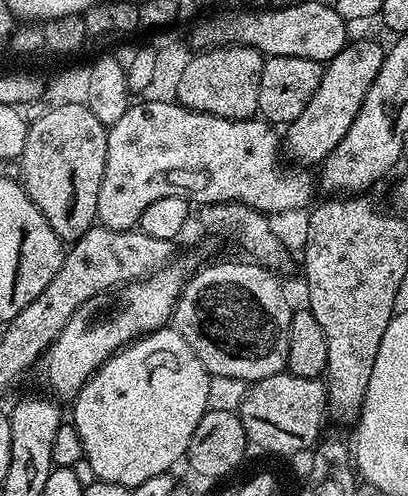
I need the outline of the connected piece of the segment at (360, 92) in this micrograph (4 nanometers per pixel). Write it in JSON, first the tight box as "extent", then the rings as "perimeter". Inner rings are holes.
{"extent":[283,39,386,164],"perimeter":[[[361,39],[358,43],[349,41],[334,59],[324,64],[325,72],[321,78],[319,89],[315,89],[315,97],[311,97],[311,101],[307,101],[307,109],[303,109],[303,113],[299,113],[299,117],[295,117],[295,121],[284,128],[285,135],[283,131],[284,150],[286,147],[298,159],[294,159],[298,164],[324,164],[325,158],[335,149],[335,145],[339,145],[339,141],[343,141],[343,137],[347,137],[347,129],[351,129],[351,121],[355,121],[355,117],[359,113],[359,105],[363,105],[363,97],[367,97],[367,89],[371,89],[371,81],[375,81],[375,77],[383,65],[385,52],[386,48],[380,47],[373,39]]]}

